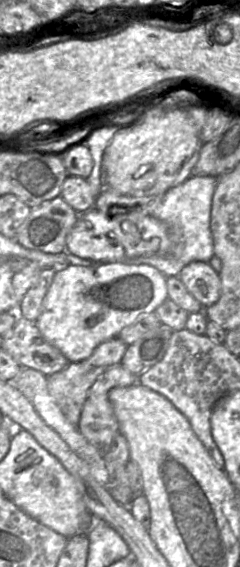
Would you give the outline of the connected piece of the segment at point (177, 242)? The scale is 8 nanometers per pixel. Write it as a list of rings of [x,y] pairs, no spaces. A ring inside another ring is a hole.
[[[191,175],[183,183],[170,188],[151,203],[149,213],[171,228],[170,254],[141,256],[123,264],[150,265],[166,277],[179,276],[181,270],[192,261],[208,262],[214,255],[214,240],[210,228],[213,195],[219,176]]]

